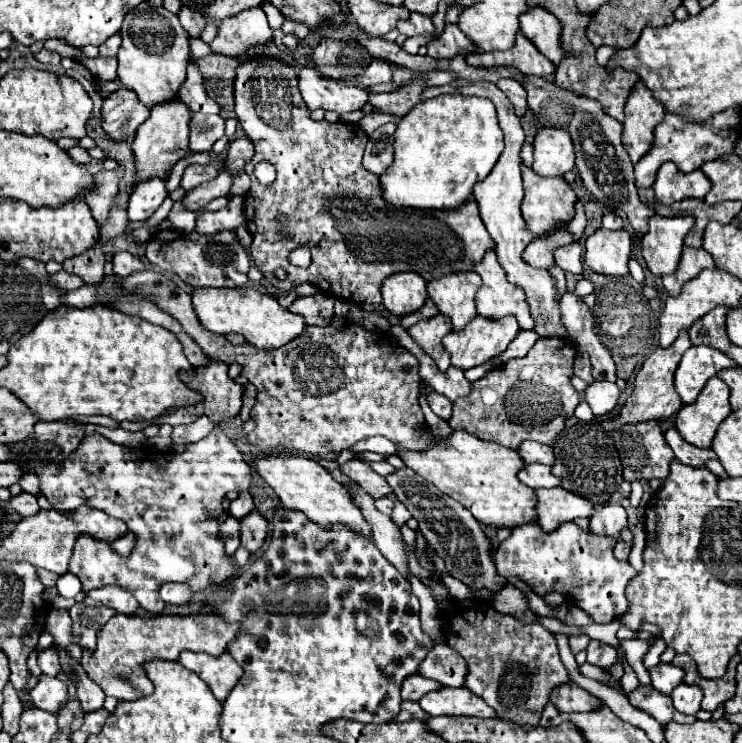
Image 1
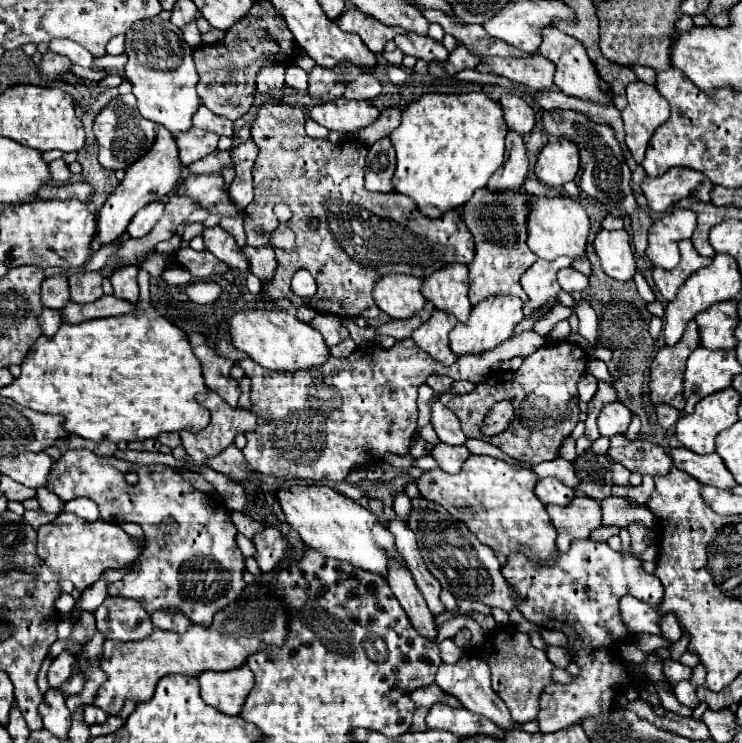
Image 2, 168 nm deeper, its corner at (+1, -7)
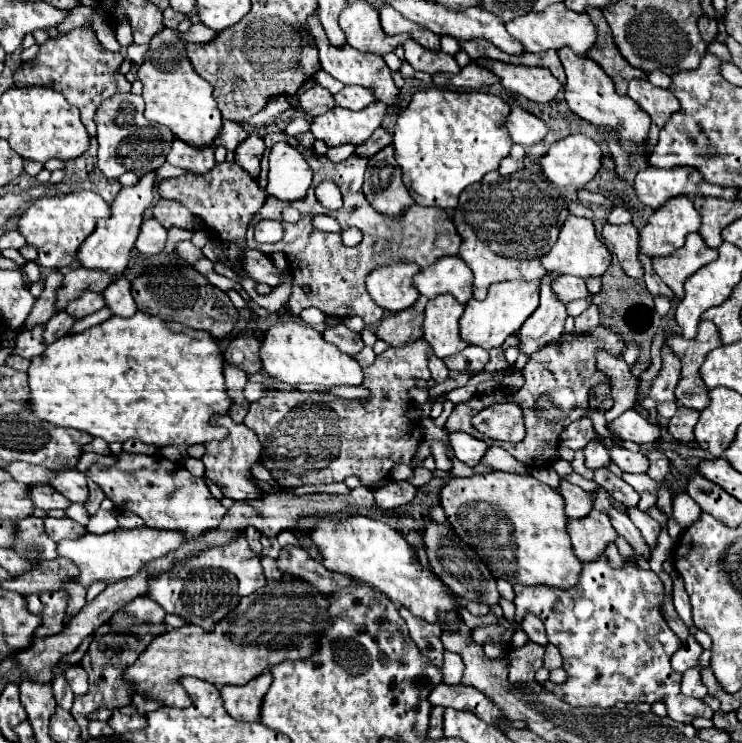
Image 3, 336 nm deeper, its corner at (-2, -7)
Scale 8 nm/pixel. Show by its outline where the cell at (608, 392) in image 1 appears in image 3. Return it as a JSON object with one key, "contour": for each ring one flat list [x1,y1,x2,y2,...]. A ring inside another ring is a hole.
{"contour":[[634,410,620,414,610,426,622,440,632,440,636,444,654,444,660,440,660,428,650,424,644,416]]}

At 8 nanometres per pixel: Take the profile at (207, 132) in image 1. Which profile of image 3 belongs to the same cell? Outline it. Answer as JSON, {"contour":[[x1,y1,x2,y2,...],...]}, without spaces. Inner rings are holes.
{"contour":[[180,140,172,142,172,152,168,154,168,162,196,176,204,176,216,166,214,148,208,148,208,152,196,152,196,148,188,148,188,144]]}

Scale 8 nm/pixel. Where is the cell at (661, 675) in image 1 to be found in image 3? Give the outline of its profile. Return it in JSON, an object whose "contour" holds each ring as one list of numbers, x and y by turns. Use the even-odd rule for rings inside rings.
{"contour":[[688,636,688,640,682,644,682,648,672,656,672,668,676,672,686,672,688,668,698,666,700,654,702,654,702,646,696,642,694,636]]}

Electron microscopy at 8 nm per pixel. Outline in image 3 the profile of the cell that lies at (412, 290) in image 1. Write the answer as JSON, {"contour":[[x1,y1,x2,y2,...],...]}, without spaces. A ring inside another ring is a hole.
{"contour":[[414,262,376,266,366,276,366,290,370,298,384,310,400,312,410,308,418,300,418,290,412,284,412,276,420,268]]}

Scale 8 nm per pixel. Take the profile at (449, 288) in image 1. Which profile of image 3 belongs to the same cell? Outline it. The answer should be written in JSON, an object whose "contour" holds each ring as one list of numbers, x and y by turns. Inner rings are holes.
{"contour":[[442,256,424,270,418,270,414,284,420,294,434,298,452,294,458,302,466,304,472,298,472,272,458,256]]}

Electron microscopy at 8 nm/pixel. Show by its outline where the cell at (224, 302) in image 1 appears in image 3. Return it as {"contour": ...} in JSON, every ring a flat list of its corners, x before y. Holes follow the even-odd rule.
{"contour":[[278,322,264,334,260,348,264,370,286,384,322,384,322,386,360,386,364,380,360,364,340,352,334,344,328,344,322,334,300,322]]}

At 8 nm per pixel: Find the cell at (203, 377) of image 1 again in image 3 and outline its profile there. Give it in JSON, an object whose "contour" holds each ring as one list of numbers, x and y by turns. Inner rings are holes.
{"contour":[[218,416,214,420,214,424,228,428,230,434,224,442,208,442,206,444,206,454,202,456,202,462,206,466,206,476,222,488,226,498,232,498,232,500,258,500,258,498,262,498,264,492,260,490,260,486,254,482,254,476,252,476,252,464,256,464,262,454,262,444,258,442,258,436,248,426,234,424,230,416]]}

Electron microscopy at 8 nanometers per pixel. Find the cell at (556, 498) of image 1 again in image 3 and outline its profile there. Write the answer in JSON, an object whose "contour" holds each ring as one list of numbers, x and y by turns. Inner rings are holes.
{"contour":[[592,512,584,520,570,520,568,534,572,538,574,554,582,562,594,562,604,554,610,542,616,542,618,534,610,524,610,518,604,512]]}

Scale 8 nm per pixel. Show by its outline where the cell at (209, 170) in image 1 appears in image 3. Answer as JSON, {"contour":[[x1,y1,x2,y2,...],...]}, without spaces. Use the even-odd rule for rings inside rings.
{"contour":[[222,162,216,164,216,168,212,172,208,172,208,176,178,176,178,178,170,178,158,184,158,194,162,198,170,198,170,200,178,200,180,204,184,204,196,218,200,218,204,222,204,226,208,230,214,230,214,234,222,240,222,242,234,242,240,246,240,256,238,260,244,264,244,250,246,246,246,230,254,218,254,214,264,206,266,200,266,190,262,190,258,186,258,182,246,172,242,170,238,164,234,162]]}

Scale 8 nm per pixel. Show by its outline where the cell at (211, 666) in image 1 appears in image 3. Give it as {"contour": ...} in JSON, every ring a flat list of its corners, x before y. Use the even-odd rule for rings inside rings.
{"contour":[[264,672,264,676,256,676,252,684,220,688,228,714,234,720,260,722,260,708,270,684,272,684,272,674]]}

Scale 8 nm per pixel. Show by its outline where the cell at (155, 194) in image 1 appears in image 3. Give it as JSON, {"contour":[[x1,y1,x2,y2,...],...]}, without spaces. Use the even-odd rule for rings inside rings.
{"contour":[[152,218,142,222,142,228,136,240,138,252,152,256,152,254,160,254,164,246,166,246,166,228,158,224,158,220,152,220]]}

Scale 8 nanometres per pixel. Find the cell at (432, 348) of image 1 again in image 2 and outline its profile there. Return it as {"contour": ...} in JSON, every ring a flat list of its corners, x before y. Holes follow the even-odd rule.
{"contour":[[435,310,433,316,413,332,411,338,429,356,433,356,435,360,439,360,445,366,451,366,457,358,453,356,453,352,449,352,447,334,453,330,455,324,457,324,455,316,441,312,441,310]]}

